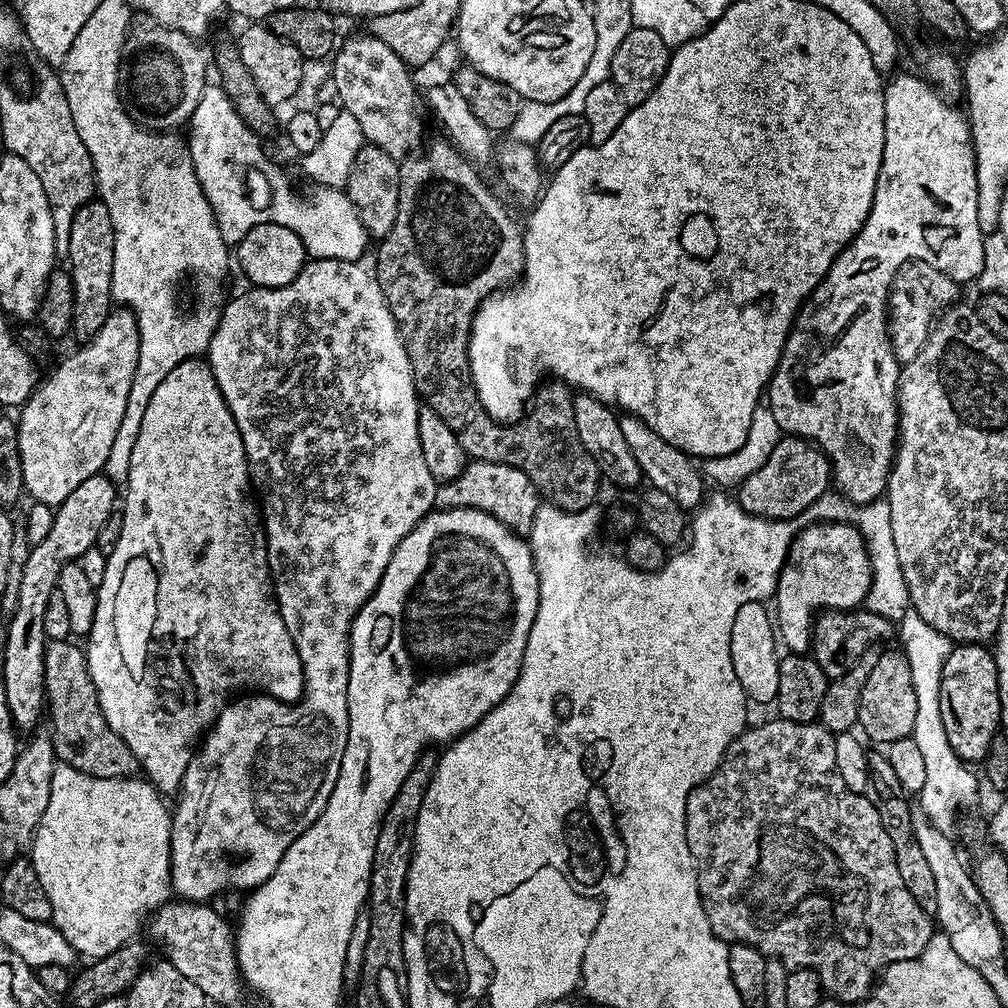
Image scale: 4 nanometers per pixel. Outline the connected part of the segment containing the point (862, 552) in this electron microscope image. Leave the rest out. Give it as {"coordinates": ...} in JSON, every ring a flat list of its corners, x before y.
{"coordinates":[[812,522,809,528,797,531,788,557,776,583,774,620,778,625,778,640,789,653,809,651,812,622,821,610,843,608,855,610,867,601,872,585,872,563,864,547,864,536,855,524,847,522]]}

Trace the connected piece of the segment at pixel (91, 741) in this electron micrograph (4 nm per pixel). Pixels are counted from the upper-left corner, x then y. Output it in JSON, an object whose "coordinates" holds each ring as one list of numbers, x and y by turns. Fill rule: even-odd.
{"coordinates":[[49,640,44,651,44,695,48,716,52,718,50,735,56,759,94,778,131,777,138,768,134,754,130,746,110,730,110,722,106,722,106,714,102,714,96,687,90,678,85,649,72,643,76,642]]}

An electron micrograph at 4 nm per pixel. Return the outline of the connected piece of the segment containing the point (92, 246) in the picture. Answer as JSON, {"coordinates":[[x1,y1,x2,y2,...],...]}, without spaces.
{"coordinates":[[93,198,86,201,74,214,74,222,70,222,70,250,66,257,66,269,73,286,73,316,71,335,77,336,77,341,87,342,102,330,102,322,113,312,112,279,117,279,118,273,114,270,114,222,110,222,110,210,103,200]]}

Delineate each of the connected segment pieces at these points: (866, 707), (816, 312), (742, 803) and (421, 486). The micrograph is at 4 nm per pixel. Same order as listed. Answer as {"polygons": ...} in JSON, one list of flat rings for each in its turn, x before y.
{"polygons":[[[881,651,874,670,870,670,870,678,866,678,866,686,862,686,860,699,859,727,873,740,873,745,886,746,898,738,912,735,914,717,918,711,918,697,914,694,914,677,910,674,910,662,903,651]],[[901,71,899,74,893,75,891,79,887,81,884,85,884,109,886,110,886,138,884,139,884,145,882,146,882,166,878,170,878,182,876,183,876,189,874,190,874,202,870,206,870,214,866,218,866,222,862,226,862,230,858,230,858,234,853,237,853,239,843,248,838,254,836,260,830,266,830,270,826,275,824,275,824,280,816,287,811,296,808,297,803,308,800,309,796,314,796,321,792,323,792,329,788,332,788,337,784,343,784,349,780,355,780,361,776,367,776,373,771,378,771,381,766,389,766,400,770,405,771,410,774,414,774,418,777,419,778,426,780,427,781,433,787,434,789,436,799,436,800,439,809,441,816,445,821,452,824,453,824,457,828,460,828,467,830,469,831,479,834,481,835,487,838,489,841,496,845,496,848,500,853,500,856,504,869,504,871,500,881,499,885,495,888,486,888,475,892,469,892,462,896,459,896,446,898,443,898,429,900,427,900,414,898,411,898,401,896,399,896,387,900,385,900,370,901,363,896,359,896,355,892,353,892,342,890,339,890,333,888,330,888,289,892,286,892,278,895,276,896,271,898,271,903,264,908,263,910,260,927,260,929,262,944,262,940,260,956,260,960,256,960,251,963,248,972,248,972,250,979,249,982,243,982,235,978,226,978,174,976,173,976,154,973,148,972,142,972,132,969,128,969,119,963,111,956,109,955,103,949,102,941,93,937,92,927,80,924,79,923,75,915,74,916,76,911,76,910,73]],[[779,718,768,720,757,728,752,727,745,727,724,751,722,762,711,776,686,798,686,842,698,869,696,877,700,901,706,910,706,918,710,918,710,930,714,930,717,938,728,944,754,946,766,958,781,960,789,970,814,970,820,979,821,989,831,999,840,1001,841,1005,851,1006,854,1002,868,999,885,968,894,962,913,960,922,954,922,950,926,950,926,942,930,942,934,934,933,917,924,912,922,906,914,902,914,898,910,898,910,890,906,890,906,882,902,882,902,874,898,874,898,862,894,858,890,834,886,834,886,826,882,826,882,818,878,818,875,803,867,795,848,789,842,780,835,765,835,735,819,722,799,724]],[[312,260,311,262,305,263,304,269,296,275,294,282,290,282,286,286,278,286,277,288,249,287,247,289,249,292,244,292,241,296,234,297,229,304,227,301,223,305,220,313,220,321,214,330,210,346,206,350,206,363,213,372,218,390,221,391,222,398,225,399,225,404,229,407,230,414,234,414,234,422,238,426,238,434,242,434,242,446,246,450,246,458,248,459,248,475,251,479,255,495,258,497,259,507,262,509,264,537,268,543,268,568,272,572,272,587,276,590,276,602,280,606,282,622,286,622,286,630,290,630,290,638,294,642,294,646,298,650,298,658,302,662,302,670,304,671,304,694,295,704,286,704,283,700,276,700,272,696,265,696,263,694,252,694,247,698,233,699,220,712,220,716,216,719,215,724,212,725,207,735,203,737,202,743,197,747,196,751,193,752,190,766,186,766,186,774,180,783,180,791,175,797,175,800,177,799,176,808,174,804,174,811,171,813,172,837,170,838,170,858,168,859,168,867,172,869,172,892,175,895,180,895,177,897,184,902,208,902,211,901,211,896,216,896,219,892,226,891,227,888,251,890,262,882,266,882,266,878,270,878,278,870,278,862,282,862,282,854,286,854,286,850,290,850,292,843,314,823,318,818,318,814,322,814,322,810,334,790,334,782,338,782,338,770,342,766,342,754,346,750,346,738,348,737,348,683,350,682,350,646,348,645,348,636,352,633,352,619,356,617,362,605,372,597,374,590,378,586,378,582,382,578,382,574,386,574,386,566,390,566,390,558,394,554,398,542,402,542,402,538,406,538,406,534,410,534,410,530,414,530,414,526,418,526,418,522,422,517,427,516,429,512,433,511,436,503,436,490,438,485,436,479,430,474,429,468,426,467,426,461,422,459,422,442,418,442,418,414,420,413,422,404,418,399,416,383,412,377,410,358,406,354,406,346,402,342,398,326,390,314,390,306,378,286,375,275,369,269,367,272,366,269,359,268,360,266,359,263,350,260]]]}

